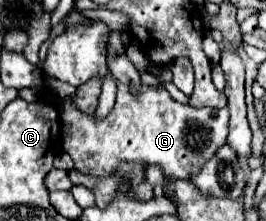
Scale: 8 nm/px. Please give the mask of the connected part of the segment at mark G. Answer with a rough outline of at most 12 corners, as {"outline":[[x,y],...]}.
{"outline":[[118,83],[104,121],[64,99],[63,151],[86,175],[158,165],[164,195],[226,143],[228,111]]}

